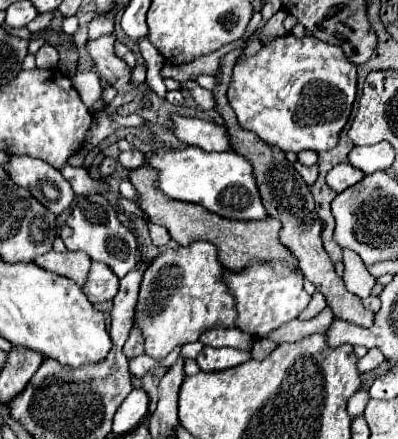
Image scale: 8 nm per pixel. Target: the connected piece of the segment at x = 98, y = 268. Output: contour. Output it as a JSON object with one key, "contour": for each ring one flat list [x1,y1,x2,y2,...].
{"contour":[[92,262,88,280,84,286,84,294,92,304,96,302,106,302,112,300,114,294,118,292,118,276,102,262]]}

